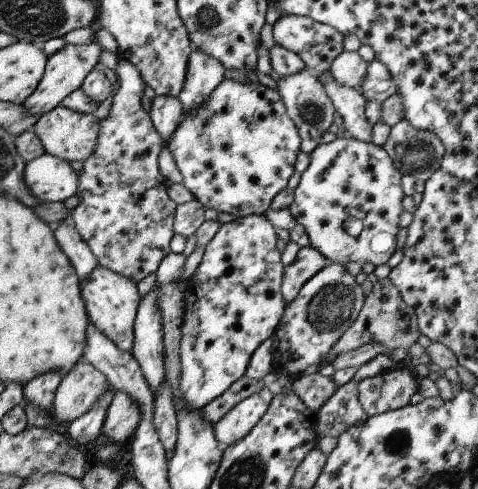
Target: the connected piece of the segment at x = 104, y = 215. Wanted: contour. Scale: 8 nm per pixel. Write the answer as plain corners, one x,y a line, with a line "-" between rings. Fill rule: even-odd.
120,58
116,64
118,88
112,98
110,112
104,120
100,120
100,134
96,140
96,150
79,173
78,198
81,202
71,212
70,219
76,232
88,244
90,251
96,256
98,265
130,278
139,283
158,270
160,262
171,253
171,241
174,237
174,216
177,204
168,197
169,182
160,174
158,156
166,143
156,132
149,113
142,108
145,83
138,70
128,60

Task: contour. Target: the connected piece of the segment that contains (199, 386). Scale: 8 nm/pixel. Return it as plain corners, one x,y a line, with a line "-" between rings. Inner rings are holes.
265,215
237,217
234,222
221,224
214,239
205,247
203,260
196,274
188,282
210,282
192,284
186,298
200,298
186,302
181,327
180,377
178,390
184,404
190,410
201,412
212,400
221,396
234,382
245,376
252,354
260,344
274,335
285,312
281,285
284,266
277,250
278,236
276,226

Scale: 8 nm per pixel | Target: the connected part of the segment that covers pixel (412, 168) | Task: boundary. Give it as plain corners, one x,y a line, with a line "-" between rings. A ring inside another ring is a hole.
406,119
391,128
383,148
394,167
402,175
428,180
440,168
444,158
444,146
440,138
432,132
416,130

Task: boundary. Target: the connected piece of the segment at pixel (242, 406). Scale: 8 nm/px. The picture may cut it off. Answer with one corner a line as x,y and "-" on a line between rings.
262,388
260,392
248,396
236,404
226,416
220,418
213,428
215,438
221,447
232,446
245,438
266,414
274,398
272,392

